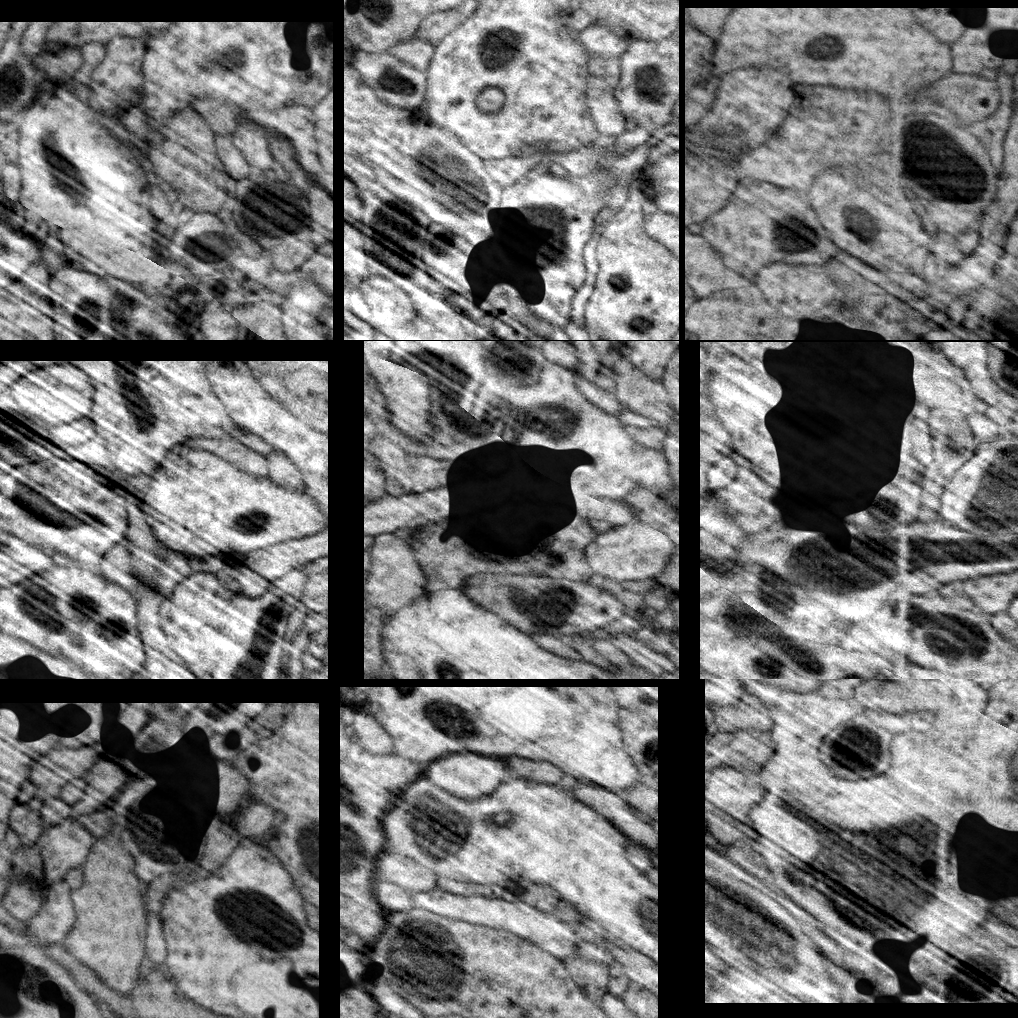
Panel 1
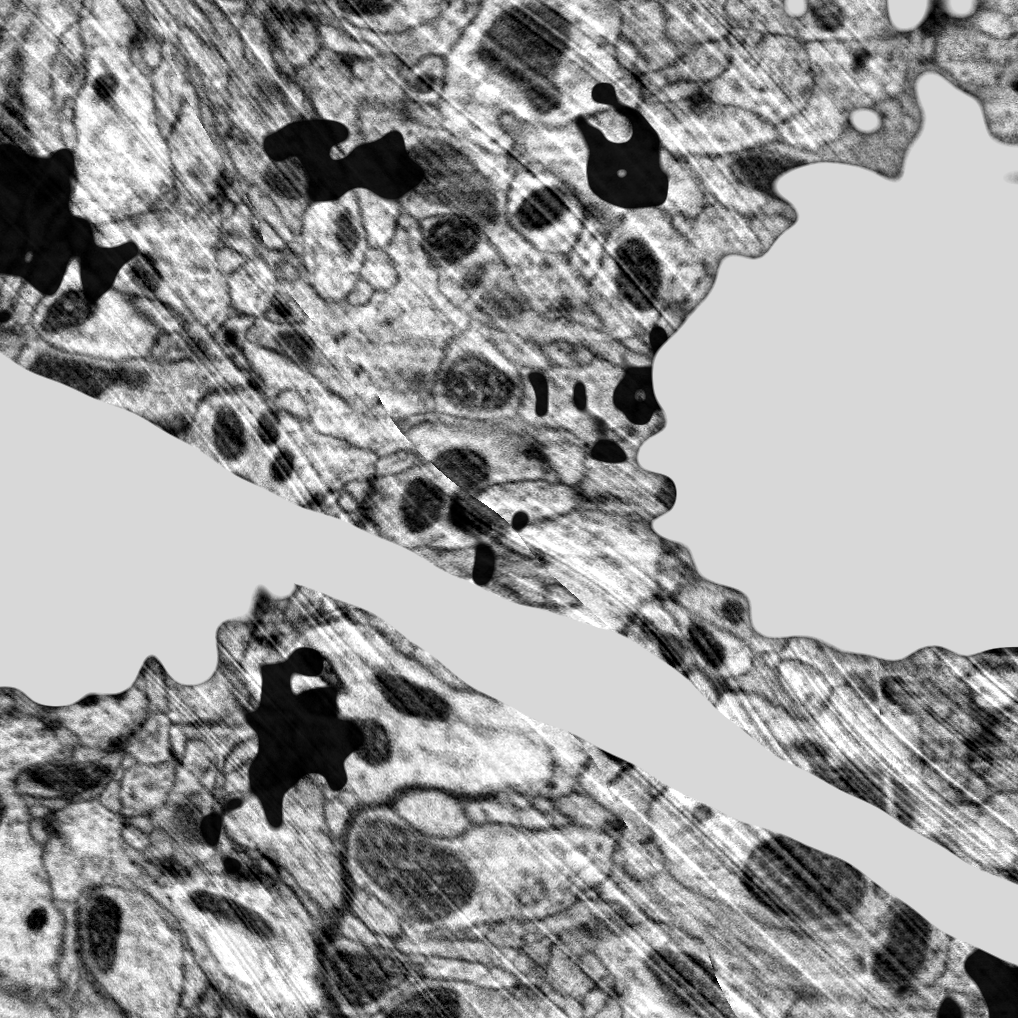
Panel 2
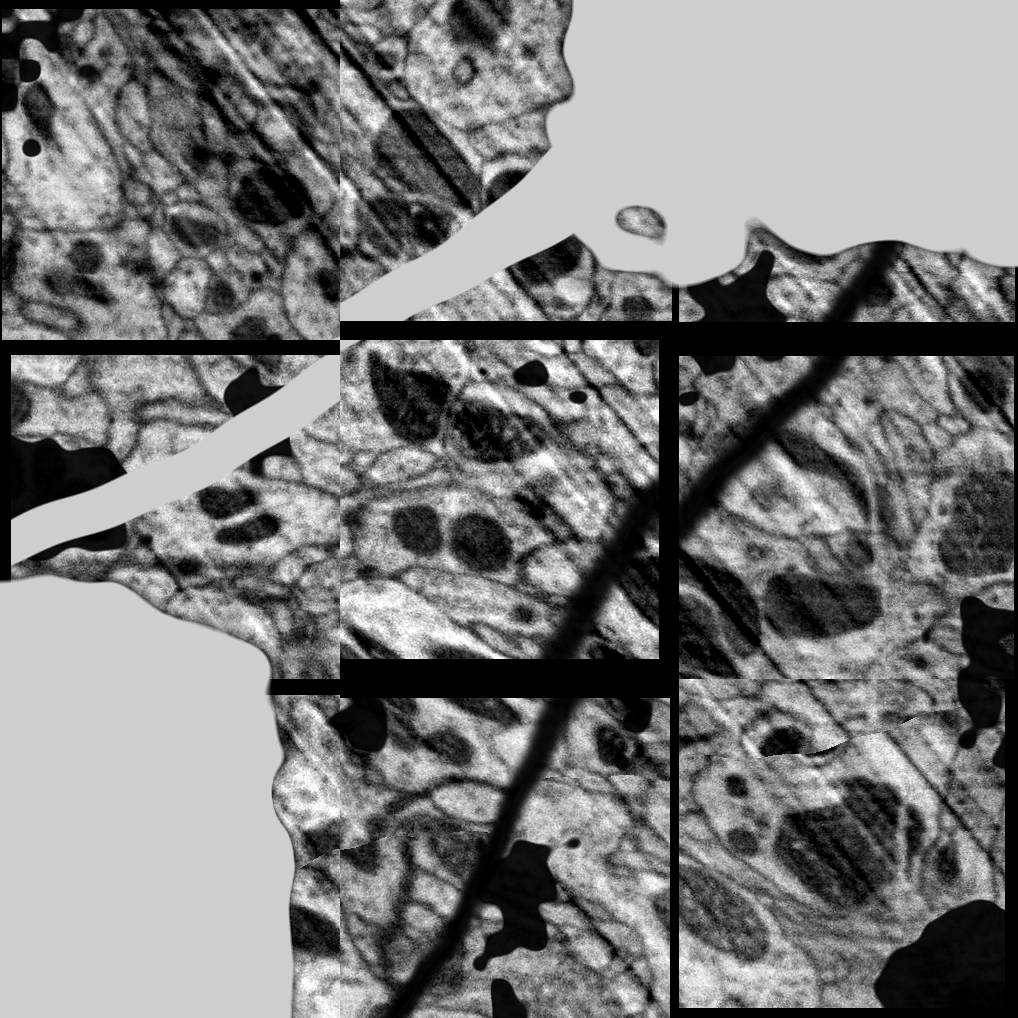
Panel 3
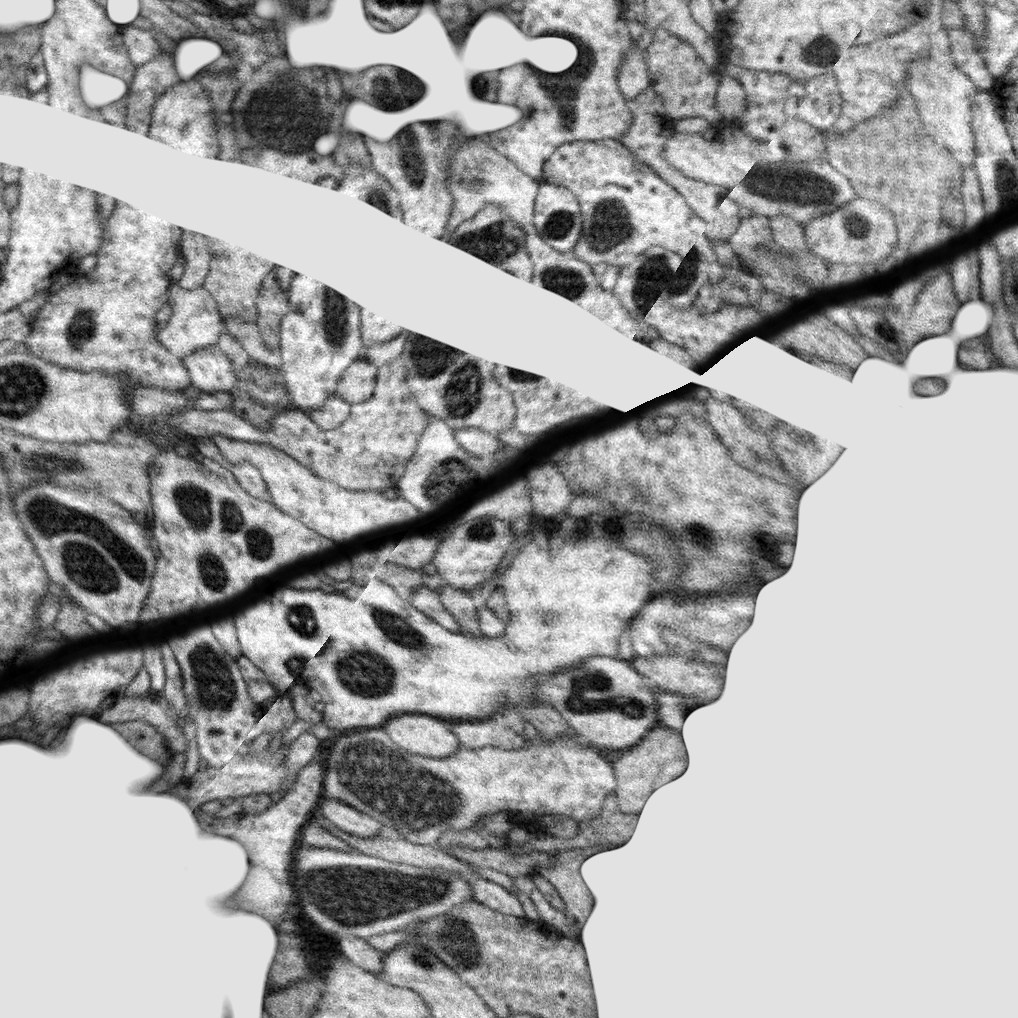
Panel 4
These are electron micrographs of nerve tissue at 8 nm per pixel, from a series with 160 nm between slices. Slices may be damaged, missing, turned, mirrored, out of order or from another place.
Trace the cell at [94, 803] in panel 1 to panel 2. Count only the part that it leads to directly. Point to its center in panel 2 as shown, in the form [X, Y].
[145, 787]

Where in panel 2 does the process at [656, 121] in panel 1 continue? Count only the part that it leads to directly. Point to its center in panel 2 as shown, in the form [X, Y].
[692, 20]

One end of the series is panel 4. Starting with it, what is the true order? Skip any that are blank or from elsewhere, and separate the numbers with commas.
4, 2, 3, 1

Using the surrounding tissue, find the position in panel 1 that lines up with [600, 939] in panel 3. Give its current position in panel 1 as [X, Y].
[593, 947]

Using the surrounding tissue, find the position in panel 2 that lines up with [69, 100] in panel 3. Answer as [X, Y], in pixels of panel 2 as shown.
[138, 101]

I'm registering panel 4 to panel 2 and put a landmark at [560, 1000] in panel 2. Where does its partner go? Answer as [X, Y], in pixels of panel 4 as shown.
[571, 942]

